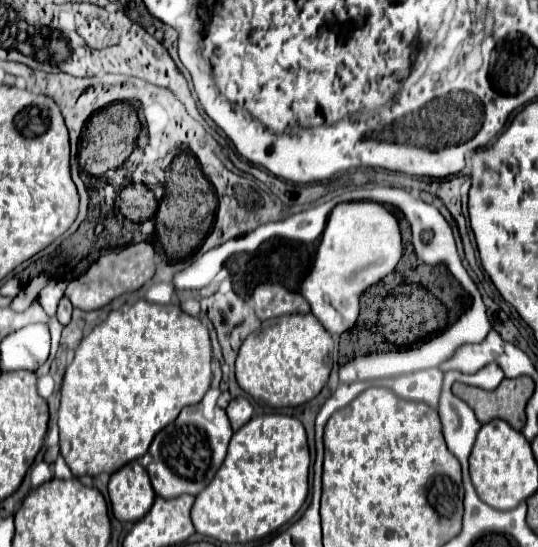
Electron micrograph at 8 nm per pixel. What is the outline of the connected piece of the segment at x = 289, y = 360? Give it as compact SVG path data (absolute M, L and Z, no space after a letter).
M285 314L281 318L271 318L263 322L257 332L249 334L247 340L241 344L237 362L235 362L235 376L237 384L257 402L263 402L273 408L283 408L283 406L299 406L315 398L321 388L325 386L333 360L333 338L329 332L321 326L321 322L313 314Z

